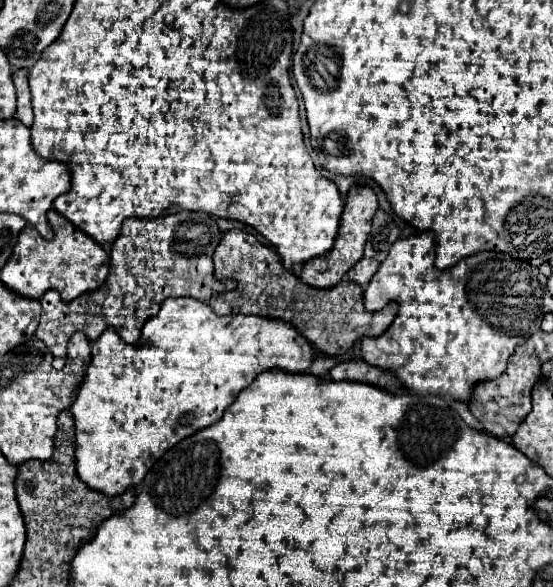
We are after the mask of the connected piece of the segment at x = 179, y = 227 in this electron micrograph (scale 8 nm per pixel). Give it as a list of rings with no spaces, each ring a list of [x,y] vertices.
[[[180,211],[156,219],[126,219],[112,243],[110,273],[100,289],[88,291],[70,303],[62,301],[56,289],[46,291],[40,299],[42,317],[36,337],[52,351],[54,367],[64,367],[66,343],[74,331],[82,331],[90,341],[96,341],[104,329],[112,327],[126,343],[136,343],[146,319],[158,313],[164,299],[186,295],[208,301],[214,293],[234,289],[234,281],[218,281],[214,277],[212,253],[218,243],[220,229],[216,219],[202,211]]]

